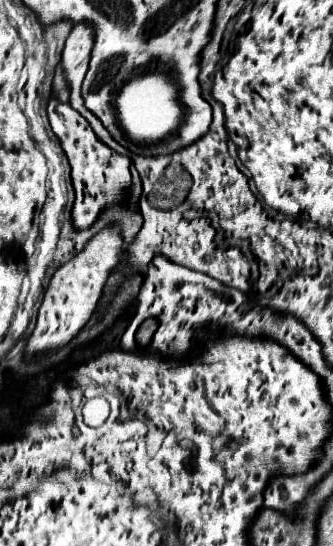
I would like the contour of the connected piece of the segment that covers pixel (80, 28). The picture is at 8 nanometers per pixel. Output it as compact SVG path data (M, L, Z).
M75 24L63 48L63 70L71 88L69 104L89 120L97 138L113 148L113 142L115 142L113 136L105 130L105 126L101 126L101 120L97 120L97 116L93 116L93 112L85 108L85 102L81 96L81 84L85 80L85 72L89 66L91 48L93 48L93 28L89 28L89 24Z

